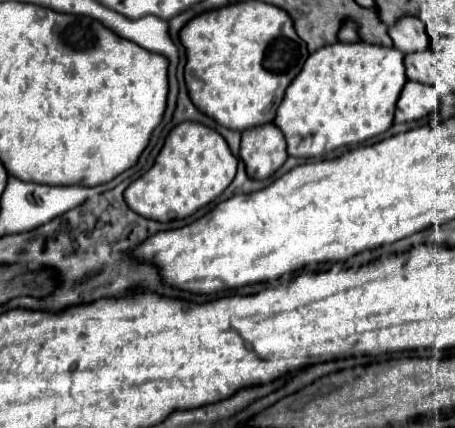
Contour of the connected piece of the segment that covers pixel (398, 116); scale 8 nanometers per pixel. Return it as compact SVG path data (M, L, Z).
M407 82L403 86L403 92L397 102L397 112L395 112L395 122L413 122L423 116L427 116L427 108L421 100L421 94L429 92L429 86L419 84L419 82Z

